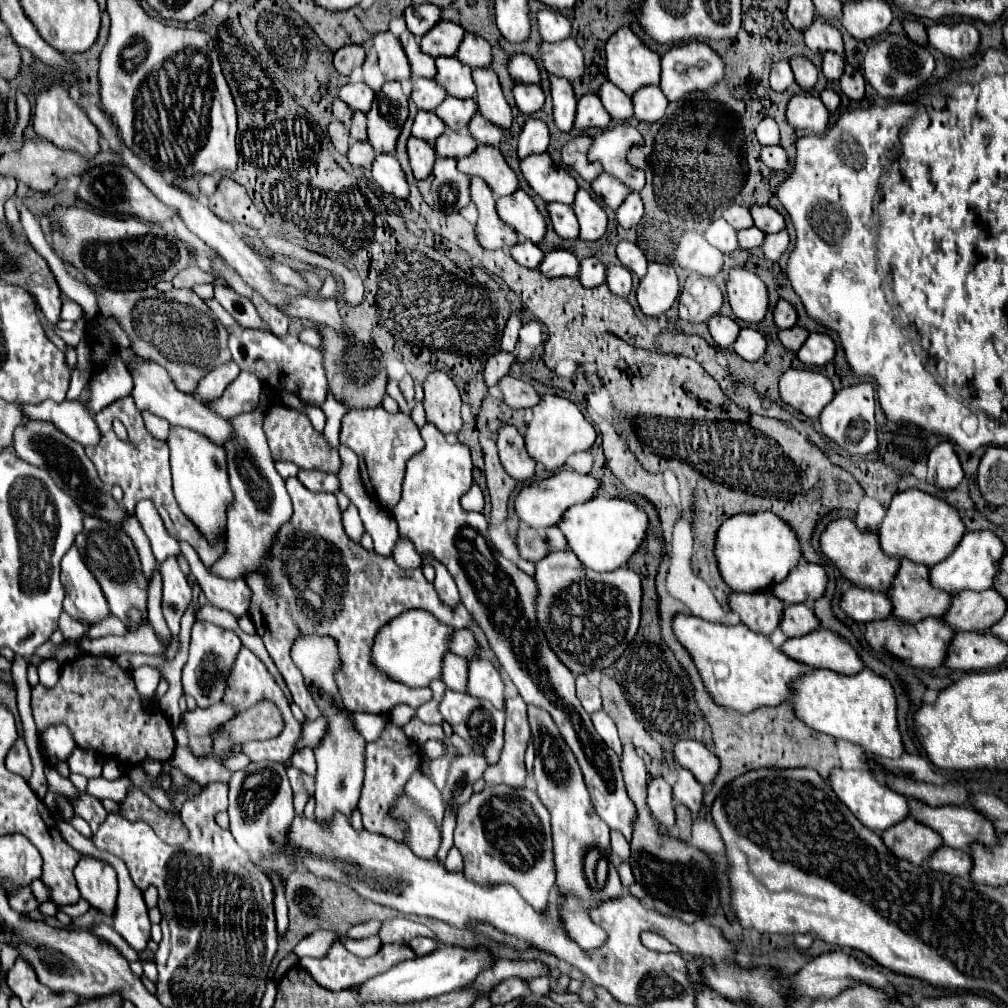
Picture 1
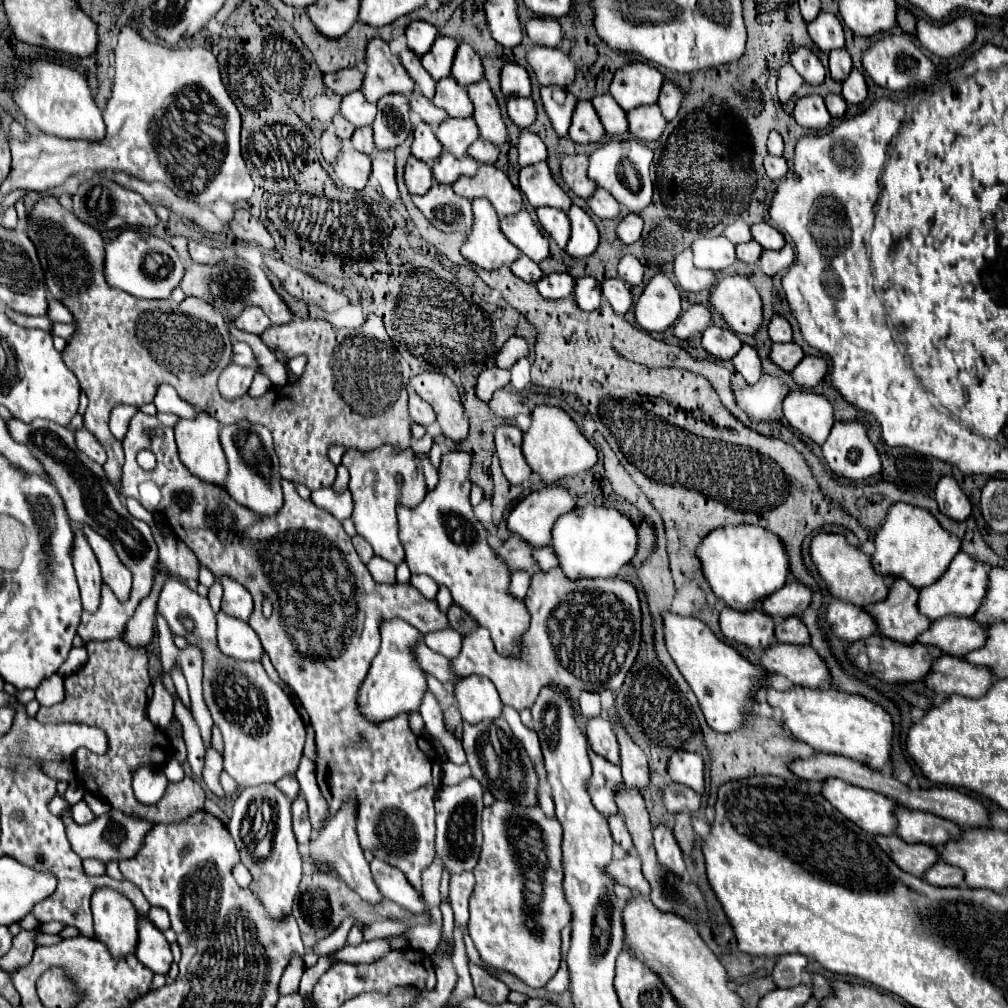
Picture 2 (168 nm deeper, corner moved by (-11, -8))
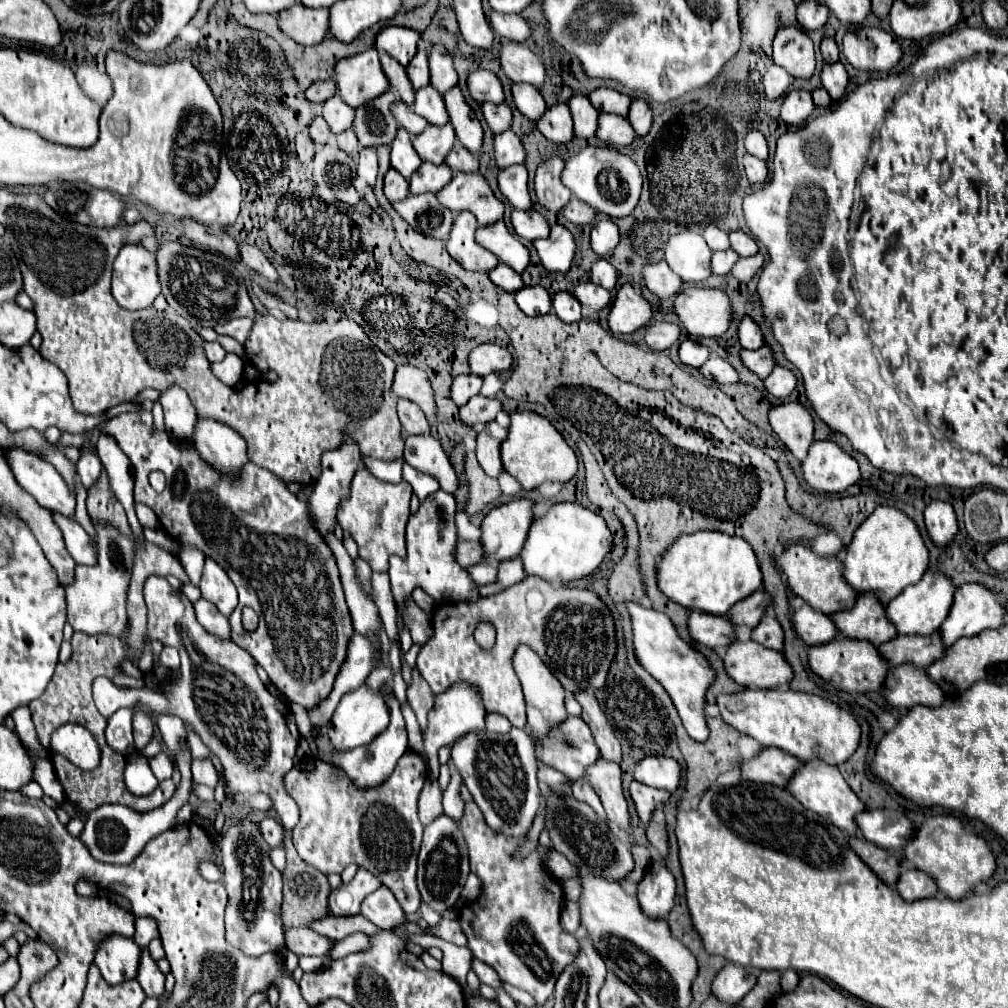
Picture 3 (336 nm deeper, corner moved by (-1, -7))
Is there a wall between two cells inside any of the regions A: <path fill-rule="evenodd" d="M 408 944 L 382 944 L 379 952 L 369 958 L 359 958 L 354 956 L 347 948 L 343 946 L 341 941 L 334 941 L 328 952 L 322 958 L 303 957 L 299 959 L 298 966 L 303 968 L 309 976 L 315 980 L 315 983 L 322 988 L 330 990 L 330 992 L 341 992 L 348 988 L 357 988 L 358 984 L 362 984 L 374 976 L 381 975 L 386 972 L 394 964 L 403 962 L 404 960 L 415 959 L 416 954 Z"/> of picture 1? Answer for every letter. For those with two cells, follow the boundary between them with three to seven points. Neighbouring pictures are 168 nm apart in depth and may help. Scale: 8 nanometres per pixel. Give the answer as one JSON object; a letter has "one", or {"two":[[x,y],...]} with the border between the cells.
{"A":"one"}

